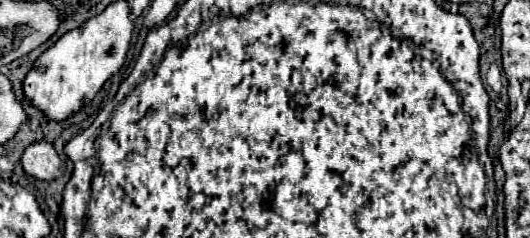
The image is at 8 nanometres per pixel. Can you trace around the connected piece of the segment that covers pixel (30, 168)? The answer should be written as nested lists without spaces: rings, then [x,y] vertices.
[[[33,142],[21,156],[23,170],[39,180],[55,180],[65,172],[65,162],[49,142]]]

